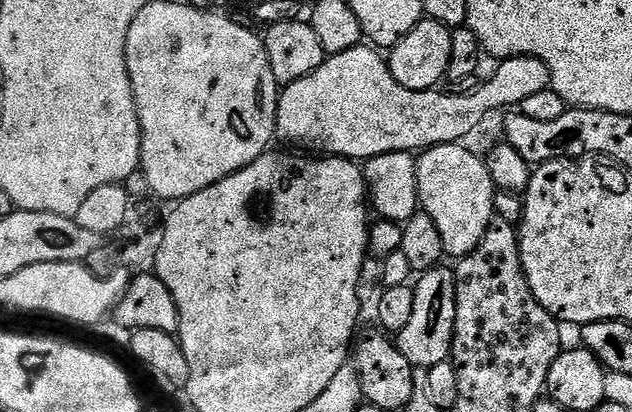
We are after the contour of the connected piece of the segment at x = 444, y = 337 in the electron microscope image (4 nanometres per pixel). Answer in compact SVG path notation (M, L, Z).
M439 266L421 273L413 285L412 319L404 330L396 333L400 354L408 358L415 369L427 370L451 359L456 330L456 286L458 278L453 267Z

